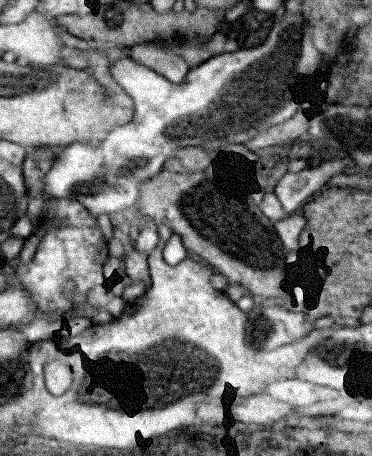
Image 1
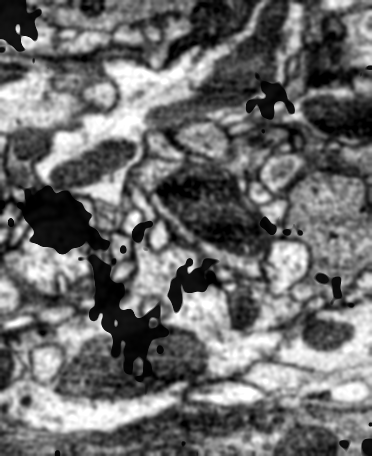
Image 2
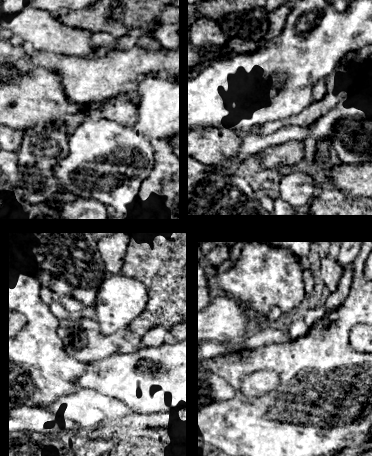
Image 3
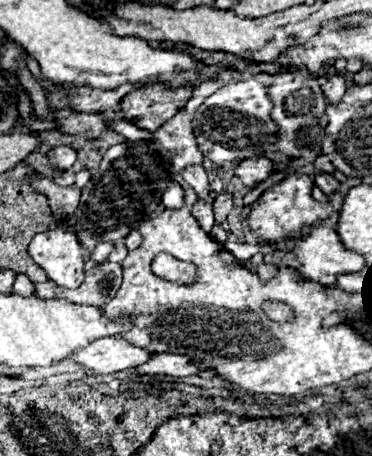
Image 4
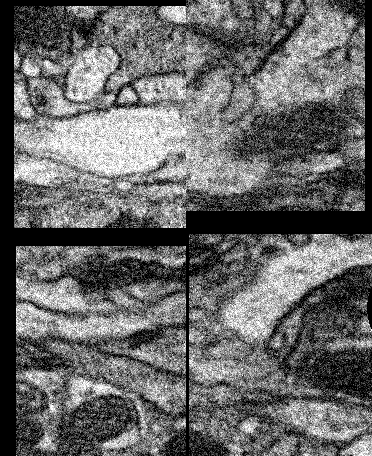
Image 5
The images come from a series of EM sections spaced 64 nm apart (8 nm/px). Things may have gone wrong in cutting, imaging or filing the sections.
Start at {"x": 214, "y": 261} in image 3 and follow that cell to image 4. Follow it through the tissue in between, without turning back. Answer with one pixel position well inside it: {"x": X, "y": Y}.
{"x": 328, "y": 184}

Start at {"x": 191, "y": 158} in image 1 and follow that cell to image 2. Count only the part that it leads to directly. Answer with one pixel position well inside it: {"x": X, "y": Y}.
{"x": 157, "y": 144}

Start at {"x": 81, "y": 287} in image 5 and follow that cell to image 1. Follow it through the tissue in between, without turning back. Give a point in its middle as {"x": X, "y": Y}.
{"x": 37, "y": 41}

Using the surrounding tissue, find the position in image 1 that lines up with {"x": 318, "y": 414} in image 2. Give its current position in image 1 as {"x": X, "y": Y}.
{"x": 329, "y": 431}

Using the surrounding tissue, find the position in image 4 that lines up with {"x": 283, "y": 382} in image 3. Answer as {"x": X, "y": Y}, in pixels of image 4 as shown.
{"x": 271, "y": 317}

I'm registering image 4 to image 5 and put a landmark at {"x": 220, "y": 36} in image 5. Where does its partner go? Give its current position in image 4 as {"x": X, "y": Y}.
{"x": 278, "y": 233}

